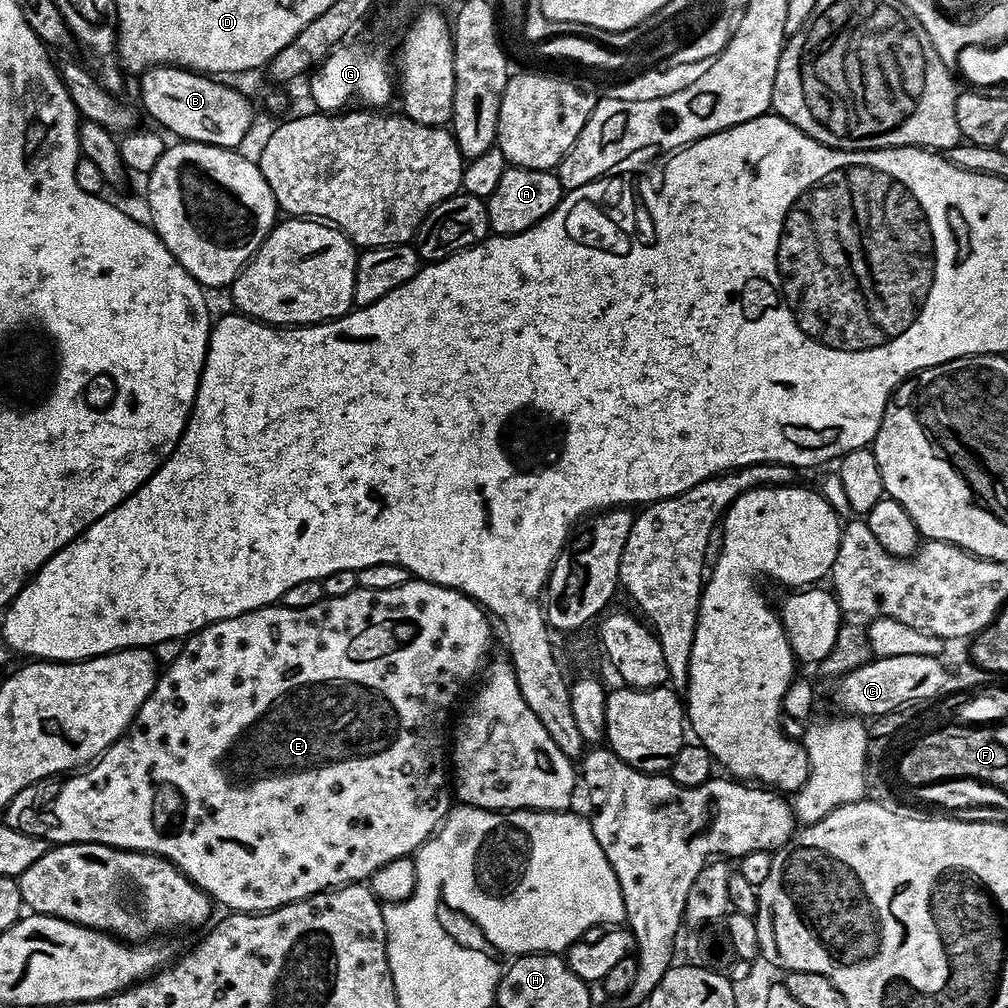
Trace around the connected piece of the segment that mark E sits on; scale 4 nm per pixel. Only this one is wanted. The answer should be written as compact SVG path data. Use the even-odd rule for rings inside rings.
M409 578L402 586L394 586L390 590L370 590L358 586L350 594L330 596L319 600L314 606L306 606L305 608L269 606L234 618L226 618L222 622L207 624L202 631L194 632L184 640L182 654L178 654L178 658L174 658L174 662L167 665L159 673L154 690L146 698L146 702L140 707L136 717L132 719L131 726L120 739L113 742L91 766L69 775L65 779L69 780L57 790L52 805L45 812L40 809L38 801L32 800L32 794L34 794L32 788L18 790L18 794L8 803L8 807L3 809L3 823L9 824L11 828L22 834L39 836L41 840L52 846L58 844L105 844L111 848L124 848L128 852L149 852L155 856L161 856L174 866L181 868L217 905L225 904L232 912L269 912L275 908L304 900L307 896L341 888L344 884L359 884L367 881L384 864L411 857L416 849L426 843L428 837L440 827L444 817L450 811L450 804L444 801L444 764L446 768L444 727L448 724L448 711L451 710L452 703L459 698L464 684L470 683L472 679L475 681L481 675L482 669L489 659L488 647L492 644L492 628L488 625L488 620L490 621L489 613L481 608L476 601L464 595L460 589L432 584L429 580Z

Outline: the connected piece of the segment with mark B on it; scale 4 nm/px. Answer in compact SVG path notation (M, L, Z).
M157 66L147 69L139 80L145 110L161 124L161 129L169 128L181 141L236 150L252 128L251 102L238 89L219 84L216 81L219 79L211 75L175 66Z

